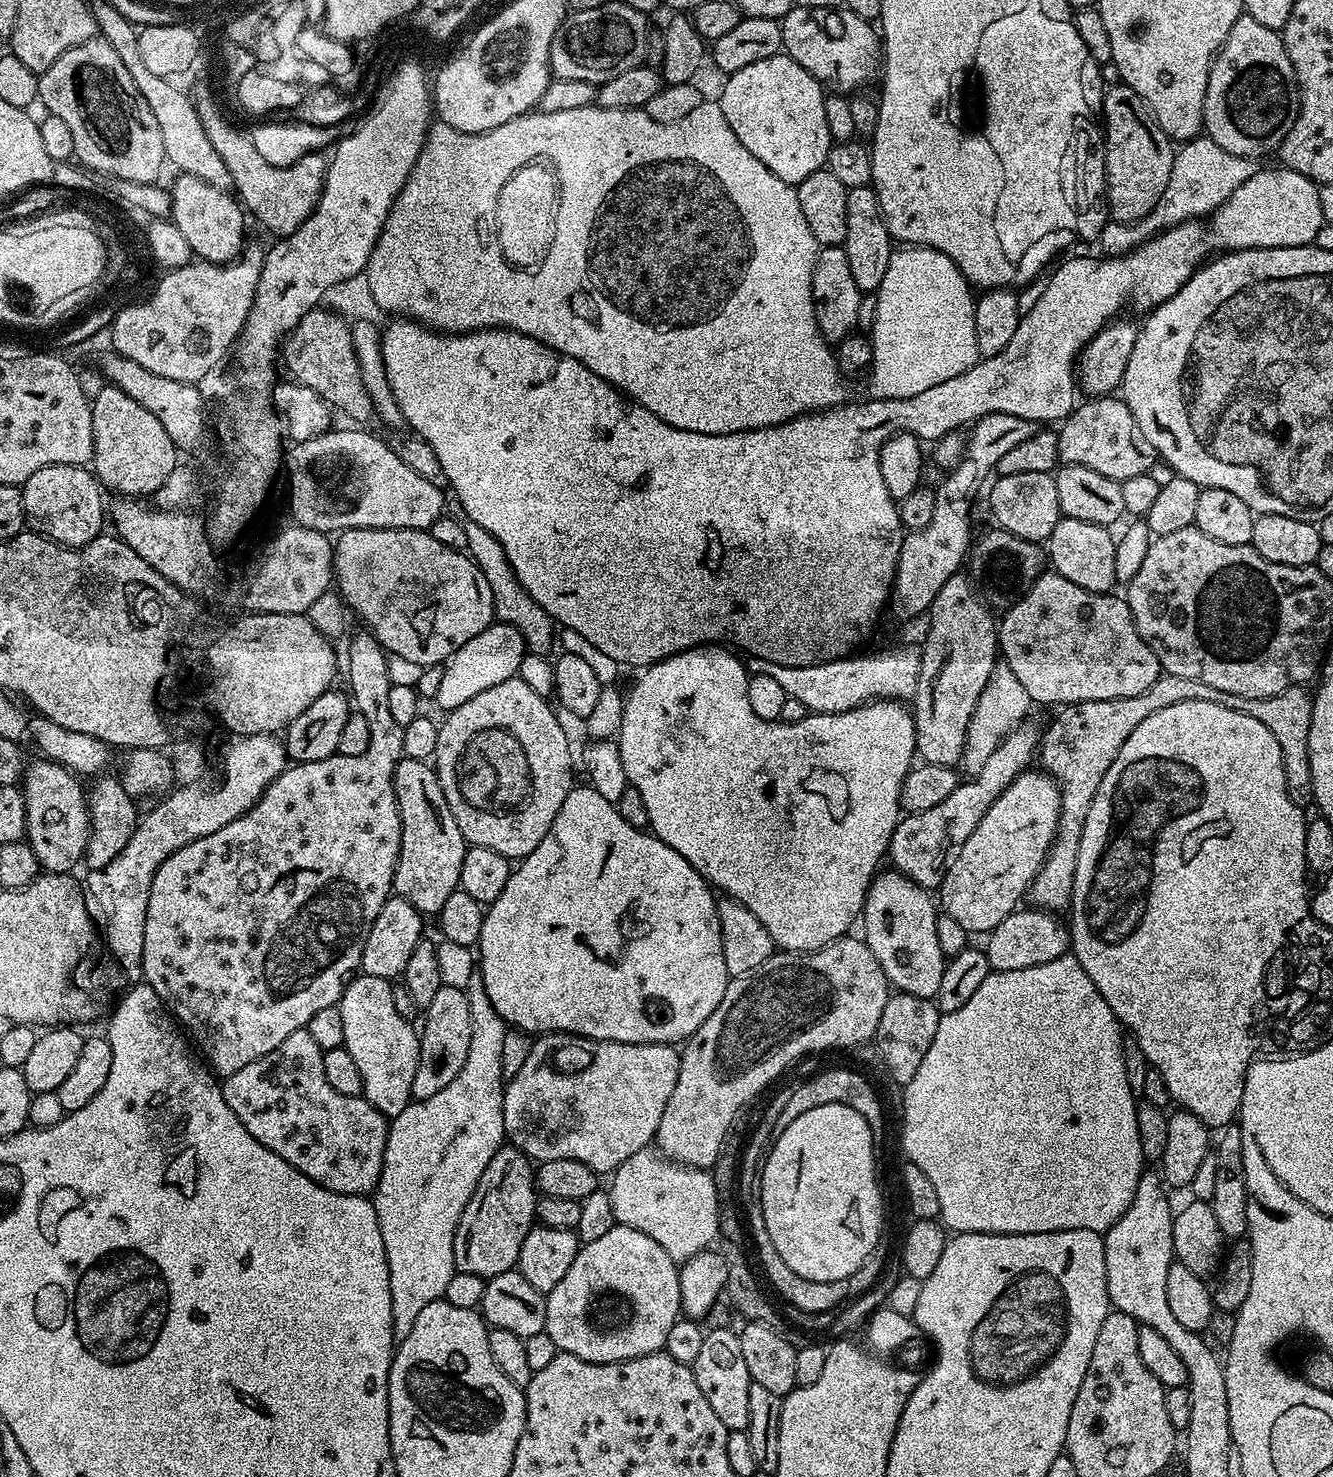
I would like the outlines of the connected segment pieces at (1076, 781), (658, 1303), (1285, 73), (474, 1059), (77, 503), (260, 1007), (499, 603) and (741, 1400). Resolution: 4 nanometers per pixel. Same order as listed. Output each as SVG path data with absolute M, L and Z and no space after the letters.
M1162 674L1152 685L1146 686L1142 694L1134 697L1063 705L1057 711L1060 713L1053 718L1052 725L1043 733L1038 749L1039 767L1060 785L1060 821L1056 827L1056 837L1052 840L1052 849L1048 851L1039 874L1032 879L1031 903L1040 910L1067 909L1071 905L1078 846L1082 842L1082 826L1086 826L1086 814L1090 814L1090 802L1094 802L1094 794L1098 794L1098 786L1102 778L1106 778L1106 770L1110 770L1114 758L1118 758L1122 742L1126 742L1126 738L1130 738L1134 729L1141 722L1146 722L1150 714L1158 714L1158 710L1166 710L1166 706L1201 700L1226 706L1226 710L1250 714L1250 718L1258 718L1258 722L1262 722L1262 726L1266 726L1266 730L1274 734L1278 750L1282 750L1282 766L1290 802L1294 802L1294 806L1301 810L1307 809L1307 804L1313 803L1310 774L1312 697L1313 693L1305 685L1295 684L1282 690L1282 694L1274 694L1270 698L1242 698L1239 694L1214 690L1214 686L1206 686L1206 682L1198 682L1194 678Z
M617 1224L603 1238L597 1238L596 1241L583 1245L579 1254L574 1258L574 1262L570 1262L570 1270L566 1270L562 1282L558 1282L558 1286L554 1286L554 1290L550 1290L546 1294L544 1331L550 1334L550 1338L554 1338L554 1346L559 1351L574 1354L574 1358L582 1358L591 1364L613 1364L661 1351L665 1347L664 1343L667 1342L668 1335L672 1332L672 1327L676 1324L676 1319L681 1319L681 1316L680 1270L677 1261L673 1260L670 1254L666 1254L666 1250L662 1246L658 1246L658 1242L654 1242L654 1238L642 1234L642 1230L634 1230L625 1224Z
M1242 14L1238 22L1230 26L1226 42L1213 59L1204 99L1203 131L1222 150L1229 151L1230 154L1261 158L1260 156L1267 152L1275 153L1279 149L1286 134L1290 134L1290 126L1294 126L1299 113L1300 87L1296 84L1290 54L1286 54L1283 35L1277 29L1262 26L1256 19Z
M479 974L470 978L466 991L470 1002L470 1054L466 1054L466 1066L462 1066L462 1070L458 1070L458 1078L454 1078L454 1082L450 1082L450 1086L438 1090L438 1094L433 1094L431 1098L413 1100L406 1106L406 1110L402 1110L402 1114L391 1117L382 1170L376 1183L376 1191L371 1197L374 1210L378 1214L378 1226L382 1230L382 1242L386 1246L386 1262L390 1270L390 1298L392 1299L392 1339L396 1342L404 1340L406 1334L410 1334L410 1329L414 1327L418 1313L425 1306L430 1306L430 1302L443 1297L446 1285L450 1283L450 1278L457 1272L454 1262L454 1234L458 1230L462 1210L466 1210L466 1202L470 1202L470 1194L474 1194L474 1186L478 1186L478 1178L482 1178L482 1170L486 1170L486 1166L490 1166L490 1158L494 1158L494 1154L506 1140L504 1135L504 1086L506 1081L502 1074L501 1051L502 1042L510 1028L500 1017L498 1010L494 1010L490 998L486 998L484 983Z
M78 464L42 466L42 470L30 474L22 491L25 525L55 544L63 544L65 548L81 548L105 531L105 493L100 481L87 467Z
M359 631L351 633L352 641L348 644L347 691L350 693L351 707L360 712L362 718L366 718L366 723L370 725L370 746L366 746L362 754L337 754L330 758L322 758L322 762L293 763L285 768L278 778L274 778L274 782L270 782L262 798L258 798L258 802L249 812L234 818L234 822L222 826L222 830L192 840L189 845L174 850L162 862L162 866L159 866L157 873L154 874L153 885L150 886L149 906L146 907L145 941L142 945L143 983L150 985L154 994L158 994L165 1008L178 1021L179 1027L186 1030L198 1052L200 1047L199 1055L206 1061L207 1067L220 1078L242 1070L242 1066L250 1066L250 1062L282 1046L282 1042L286 1042L290 1034L307 1029L310 1018L314 1018L318 1010L339 1005L346 986L360 968L362 950L368 941L370 926L374 926L378 910L382 910L382 906L394 892L392 879L400 857L402 838L400 811L394 794L394 774L400 761L405 759L402 750L404 725L399 724L390 715L390 690L394 680L393 677L388 677L389 653L385 652L383 646L372 637L371 632Z
M460 507L453 509L452 515L456 520L463 521L463 530L466 533L466 552L482 570L483 577L490 585L491 596L494 598L495 619L499 623L512 625L523 634L525 647L528 652L547 655L551 644L556 638L556 626L547 611L540 604L534 602L532 596L516 576L512 564L506 558L501 543L488 530L483 530L473 520L467 519L465 512Z
M716 1328L706 1333L696 1352L696 1361L691 1361L690 1367L702 1395L706 1402L710 1402L722 1426L726 1426L729 1432L747 1432L750 1422L750 1386L753 1382L750 1370L746 1370L739 1335L728 1328Z

